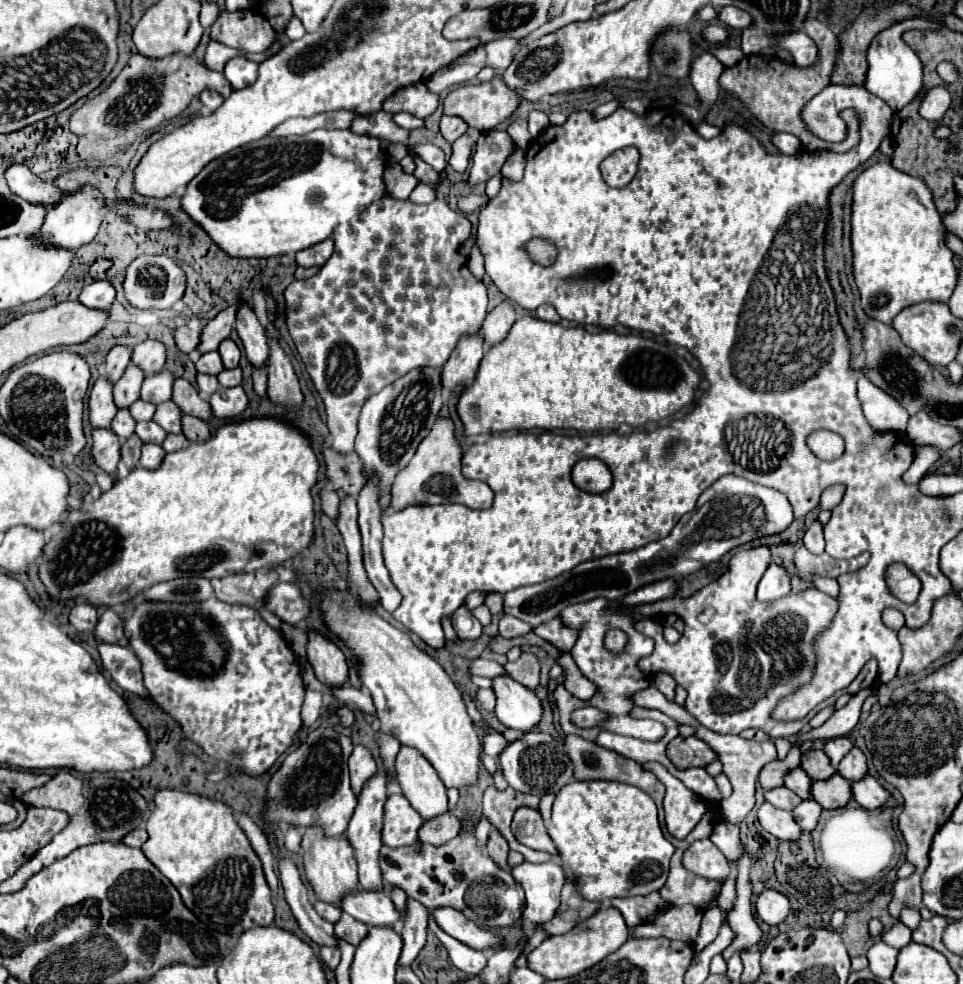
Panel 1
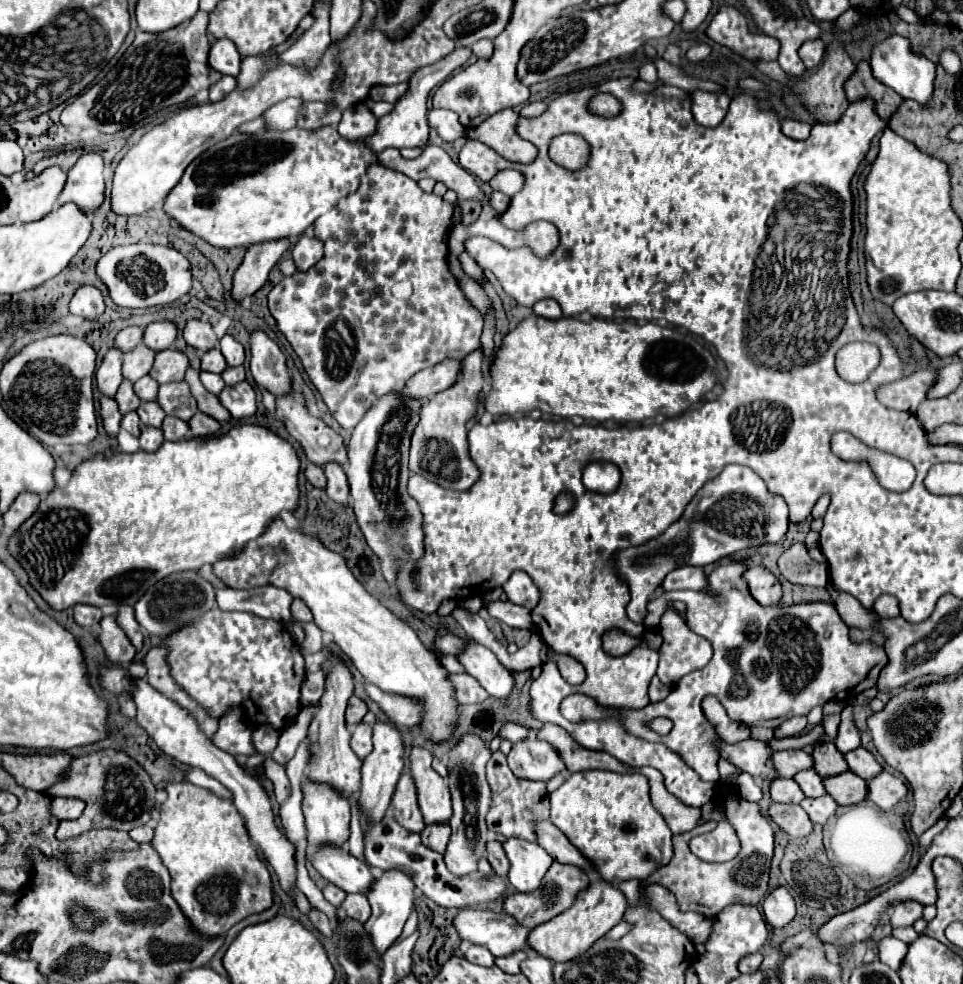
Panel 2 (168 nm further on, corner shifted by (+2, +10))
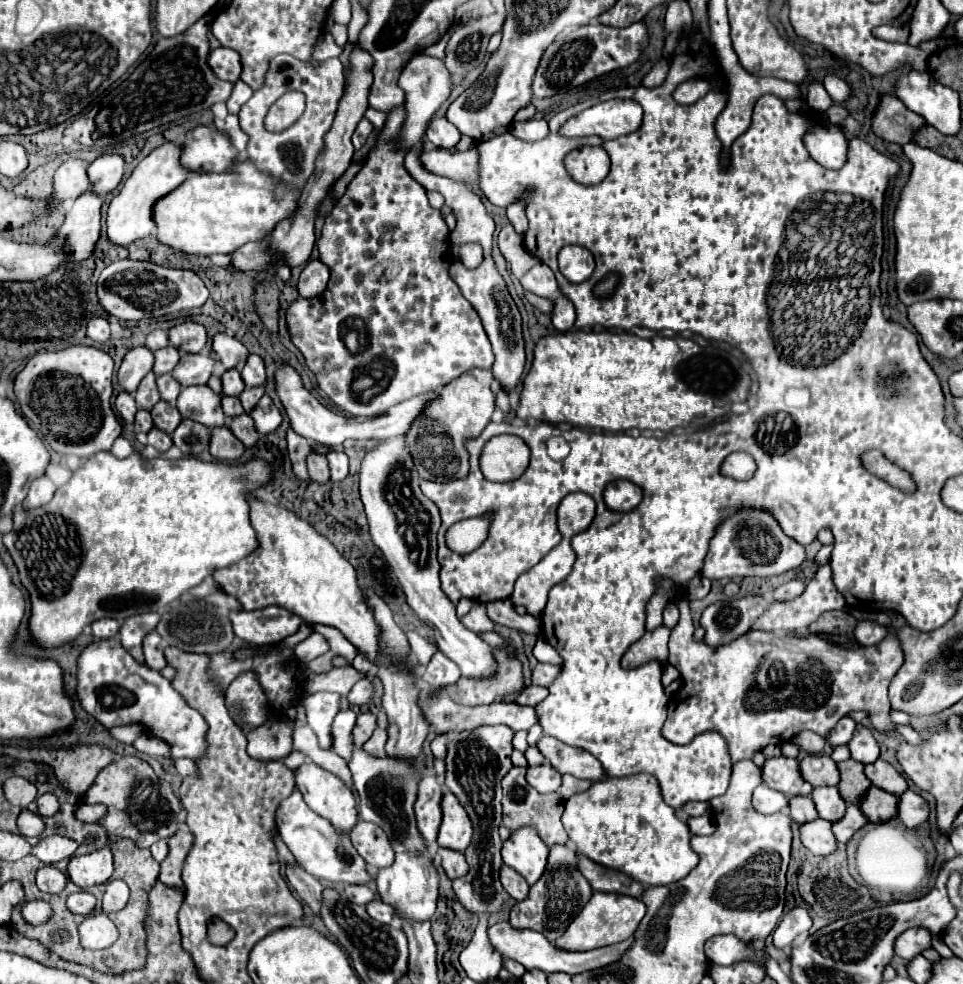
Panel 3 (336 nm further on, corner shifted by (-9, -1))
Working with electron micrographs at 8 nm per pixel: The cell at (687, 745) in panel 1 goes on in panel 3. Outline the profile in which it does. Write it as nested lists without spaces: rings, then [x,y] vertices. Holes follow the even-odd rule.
[[[779,756],[779,758],[771,758],[765,762],[763,770],[763,782],[773,788],[783,792],[785,796],[809,796],[813,786],[803,780],[801,770],[799,770],[799,762]]]

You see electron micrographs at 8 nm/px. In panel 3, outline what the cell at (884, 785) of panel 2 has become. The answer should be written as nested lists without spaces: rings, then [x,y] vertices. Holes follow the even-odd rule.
[[[907,790],[899,796],[899,816],[907,828],[917,828],[919,824],[929,820],[929,804],[915,792]]]

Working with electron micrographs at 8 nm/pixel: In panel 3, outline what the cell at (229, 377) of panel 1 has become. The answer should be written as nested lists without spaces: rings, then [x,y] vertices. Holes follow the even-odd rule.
[[[259,386],[259,388],[245,388],[243,394],[239,396],[245,412],[251,412],[251,410],[257,406],[257,402],[259,402],[259,398],[261,398],[263,394],[265,394],[265,388],[261,388],[261,386]]]

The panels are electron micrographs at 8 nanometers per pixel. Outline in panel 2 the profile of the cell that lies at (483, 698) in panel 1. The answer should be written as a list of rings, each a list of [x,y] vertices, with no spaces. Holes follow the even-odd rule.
[[[458,673],[458,675],[450,675],[448,677],[452,681],[452,685],[456,687],[456,699],[462,705],[472,705],[472,703],[482,703],[488,699],[488,693],[484,691],[484,687],[468,673]]]

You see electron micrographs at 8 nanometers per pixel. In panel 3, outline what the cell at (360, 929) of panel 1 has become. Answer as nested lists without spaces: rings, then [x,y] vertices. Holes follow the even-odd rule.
[[[375,898],[373,902],[369,902],[369,904],[365,906],[365,910],[367,910],[367,914],[369,914],[371,918],[375,918],[375,920],[381,922],[381,924],[389,924],[389,922],[393,920],[393,910],[391,910],[391,906],[387,906],[385,902],[381,902],[379,898]]]

